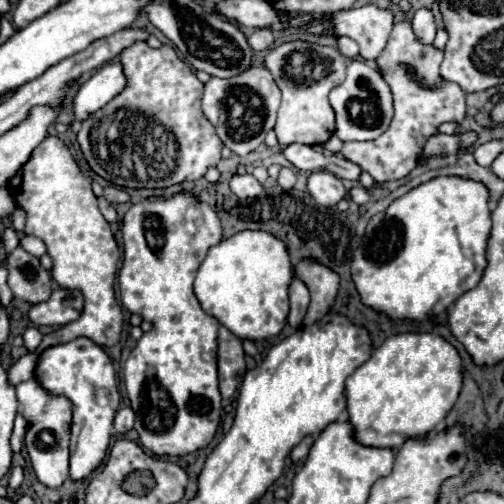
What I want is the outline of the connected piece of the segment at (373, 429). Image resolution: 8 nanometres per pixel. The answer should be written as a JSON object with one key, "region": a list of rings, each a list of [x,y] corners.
{"region":[[[394,334],[348,376],[348,420],[360,444],[398,448],[406,438],[434,430],[452,410],[460,390],[462,358],[448,340],[436,334]]]}

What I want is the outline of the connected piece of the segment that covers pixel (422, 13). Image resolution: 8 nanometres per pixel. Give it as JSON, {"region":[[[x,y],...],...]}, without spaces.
{"region":[[[430,8],[416,10],[416,14],[412,16],[412,28],[416,36],[420,36],[420,40],[424,40],[426,44],[432,44],[436,36],[436,22],[434,22],[432,10]]]}

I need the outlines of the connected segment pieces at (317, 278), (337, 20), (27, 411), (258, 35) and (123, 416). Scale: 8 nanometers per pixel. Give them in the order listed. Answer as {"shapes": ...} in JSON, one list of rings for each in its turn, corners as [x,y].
{"shapes":[[[[302,260],[294,268],[294,272],[308,286],[310,298],[312,298],[308,312],[304,316],[304,324],[314,324],[314,322],[322,320],[328,314],[328,310],[332,308],[336,294],[338,294],[340,278],[336,276],[336,272],[332,272],[330,268],[318,264],[314,260]]],[[[366,4],[362,8],[334,12],[330,18],[322,18],[322,22],[330,24],[324,30],[326,34],[350,36],[358,42],[360,56],[364,60],[376,60],[390,36],[394,14],[388,8]]],[[[36,378],[26,380],[16,386],[16,396],[20,402],[20,414],[28,422],[28,432],[24,438],[32,468],[36,478],[48,486],[58,488],[68,478],[68,444],[70,444],[70,426],[72,426],[72,402],[66,396],[56,396],[46,392]]],[[[260,28],[260,30],[254,30],[252,36],[248,38],[248,44],[254,48],[254,50],[266,50],[270,48],[274,42],[274,34],[270,28]]],[[[122,408],[116,412],[116,418],[114,418],[114,428],[120,432],[120,434],[126,434],[134,424],[134,412],[132,408]]]]}

